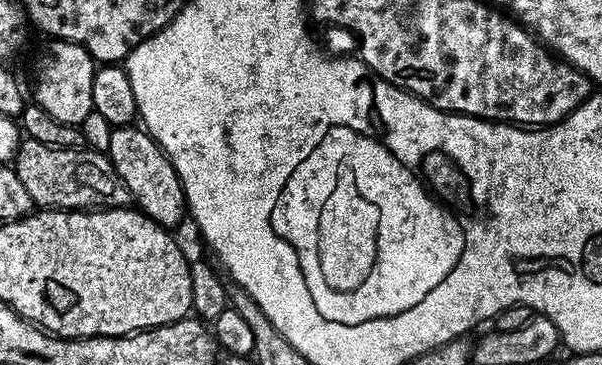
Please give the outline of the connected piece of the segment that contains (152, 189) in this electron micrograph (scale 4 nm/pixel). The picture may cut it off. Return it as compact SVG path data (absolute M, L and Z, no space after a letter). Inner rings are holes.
M135 124L112 129L109 148L105 153L110 158L117 176L121 176L125 188L129 188L132 203L142 210L145 217L152 218L157 225L164 228L179 226L183 217L188 217L187 197L181 180L173 164L167 159L167 153L146 129Z

